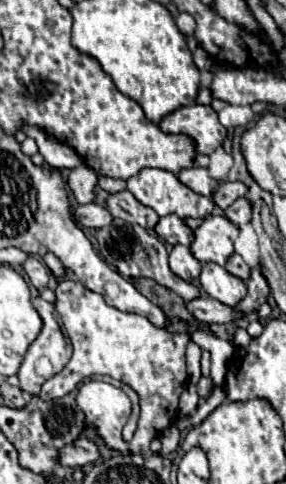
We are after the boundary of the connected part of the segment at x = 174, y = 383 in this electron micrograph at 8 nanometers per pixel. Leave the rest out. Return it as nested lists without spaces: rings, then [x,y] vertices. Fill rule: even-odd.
[[[64,278],[58,281],[55,308],[73,344],[73,356],[59,374],[41,386],[39,396],[47,400],[61,398],[73,392],[77,384],[91,374],[109,374],[111,378],[129,384],[141,400],[141,416],[133,440],[129,442],[129,450],[133,454],[145,454],[149,442],[177,418],[177,400],[187,386],[185,348],[191,338],[185,332],[173,334],[159,330],[145,316],[121,312],[109,306],[101,294],[91,292],[79,282]]]

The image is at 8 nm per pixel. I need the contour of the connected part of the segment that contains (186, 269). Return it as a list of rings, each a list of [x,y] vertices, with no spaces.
[[[175,244],[175,248],[171,250],[169,266],[177,276],[189,282],[199,278],[199,272],[201,272],[201,262],[191,254],[189,246],[181,246],[181,244]]]

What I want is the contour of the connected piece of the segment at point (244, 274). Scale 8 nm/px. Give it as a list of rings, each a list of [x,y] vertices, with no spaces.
[[[233,254],[233,256],[227,260],[225,268],[227,268],[227,272],[231,272],[231,274],[237,276],[237,278],[241,278],[243,282],[249,280],[249,266],[245,264],[245,260],[243,260],[239,254]]]

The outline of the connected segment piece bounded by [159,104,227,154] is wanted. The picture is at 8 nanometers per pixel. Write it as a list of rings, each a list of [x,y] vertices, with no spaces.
[[[191,104],[181,106],[179,110],[167,114],[159,128],[163,132],[183,132],[197,142],[197,150],[201,154],[213,154],[225,140],[227,130],[217,120],[217,112],[211,106]]]

